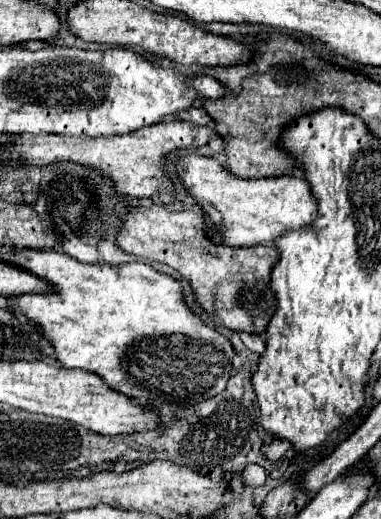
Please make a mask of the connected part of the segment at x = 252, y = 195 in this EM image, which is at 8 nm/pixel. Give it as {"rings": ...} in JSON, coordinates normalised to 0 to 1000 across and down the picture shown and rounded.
{"rings":[[[493,297],[467,304],[467,343],[493,358],[499,374],[546,412],[546,428],[567,435],[556,459],[593,474],[672,474],[719,470],[735,451],[787,443],[829,424],[829,382],[798,343],[730,339],[646,347],[619,343],[593,320],[562,304]]]}

